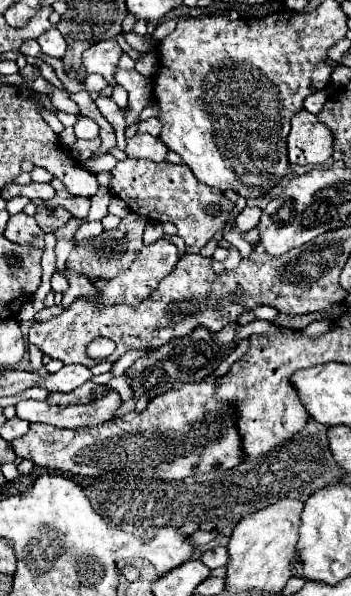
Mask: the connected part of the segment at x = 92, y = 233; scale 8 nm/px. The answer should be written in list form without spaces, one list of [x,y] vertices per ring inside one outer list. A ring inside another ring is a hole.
[[[87,221],[79,227],[79,231],[75,233],[75,243],[81,243],[83,239],[93,239],[103,231],[101,221]]]

